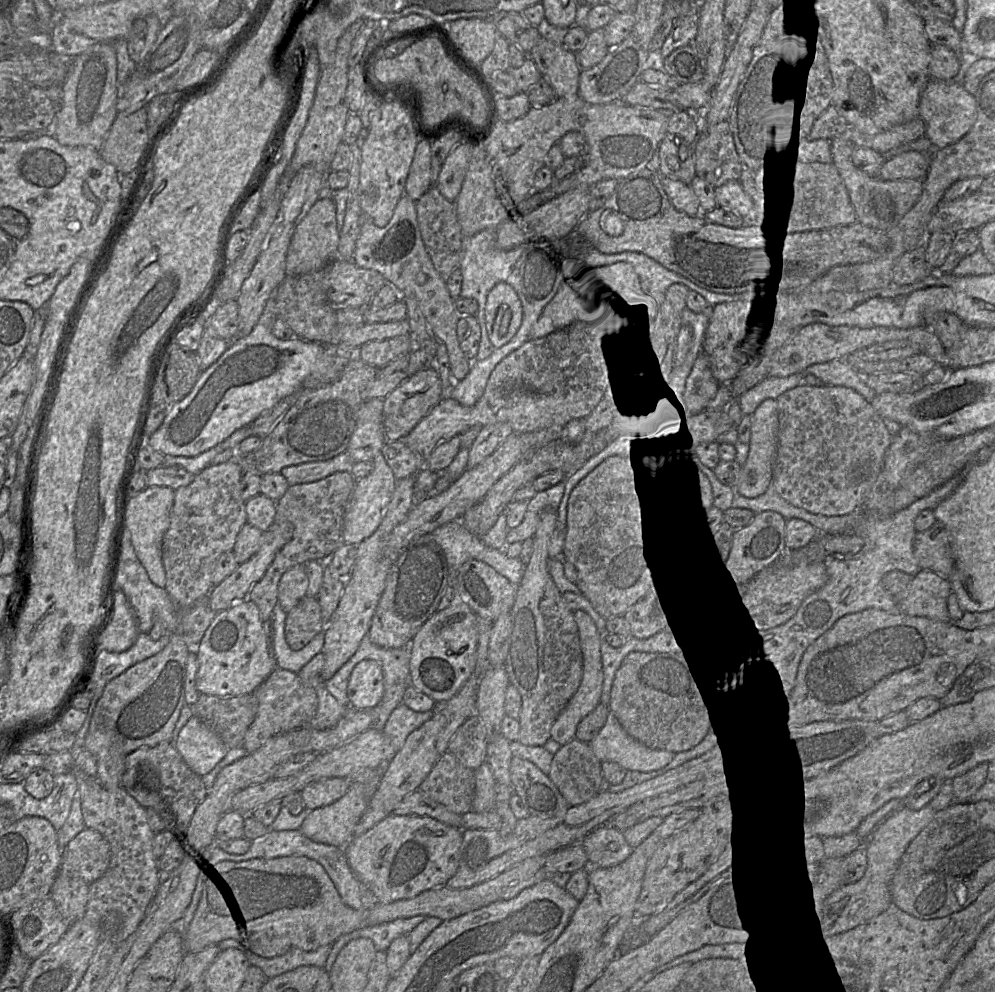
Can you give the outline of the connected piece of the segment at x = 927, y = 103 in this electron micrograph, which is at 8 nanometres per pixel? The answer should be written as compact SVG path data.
M930 80L920 97L919 118L925 123L925 135L934 149L941 150L960 140L973 126L977 118L975 97L962 84L952 81Z

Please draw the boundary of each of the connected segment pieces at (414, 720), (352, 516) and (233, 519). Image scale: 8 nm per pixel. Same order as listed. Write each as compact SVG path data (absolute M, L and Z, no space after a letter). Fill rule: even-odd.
M401 703L389 716L382 732L389 739L395 753L403 746L408 736L433 716L433 710L415 712Z
M383 452L376 453L372 463L372 471L368 475L356 480L355 488L345 513L343 524L344 541L351 545L362 543L377 531L398 482Z
M237 454L236 460L229 460L227 462L216 464L216 465L211 464L208 467L206 467L204 470L202 470L199 474L197 474L192 483L175 490L175 498L171 510L170 525L163 537L163 542L162 542L162 561L166 572L165 590L167 591L171 599L175 602L175 604L182 610L187 610L190 607L192 607L195 603L198 603L203 599L207 598L208 594L213 588L212 575L217 559L222 553L228 550L233 550L238 533L240 532L243 525L247 523L247 514L246 514L246 507L245 507L246 501L242 498L241 495L242 476L243 476L243 469L238 463L238 454Z

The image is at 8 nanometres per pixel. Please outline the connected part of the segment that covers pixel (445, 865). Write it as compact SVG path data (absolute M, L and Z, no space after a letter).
M390 814L366 833L355 836L345 846L345 854L351 870L363 888L374 893L380 903L391 903L411 899L423 891L444 886L458 870L462 855L463 831L428 816Z

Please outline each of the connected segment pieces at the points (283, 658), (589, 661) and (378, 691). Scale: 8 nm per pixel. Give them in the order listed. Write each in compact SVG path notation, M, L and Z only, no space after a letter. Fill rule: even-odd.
M277 603L272 621L272 655L275 666L298 673L315 655L322 652L325 641L325 630L319 632L301 650L290 648L285 637L286 612Z
M596 609L593 610L593 613L590 613L590 616L593 617L596 621L599 637L597 637L597 633L595 631L595 627L592 621L584 611L578 610L576 612L573 612L573 614L580 632L581 645L584 653L584 668L583 668L583 678L579 688L569 699L568 703L560 712L551 728L551 737L554 740L556 740L560 745L563 745L575 738L576 729L579 722L587 714L589 714L592 710L594 710L598 704L601 703L606 654L608 652L608 649L615 649L615 650L620 649L620 647L613 646L612 644L609 643L608 637L611 634L616 633L611 633L608 630L607 628L608 619L603 617ZM599 640L601 641L602 644L602 659L600 653Z
M362 660L353 669L347 687L349 705L370 710L384 694L384 673L377 660Z

